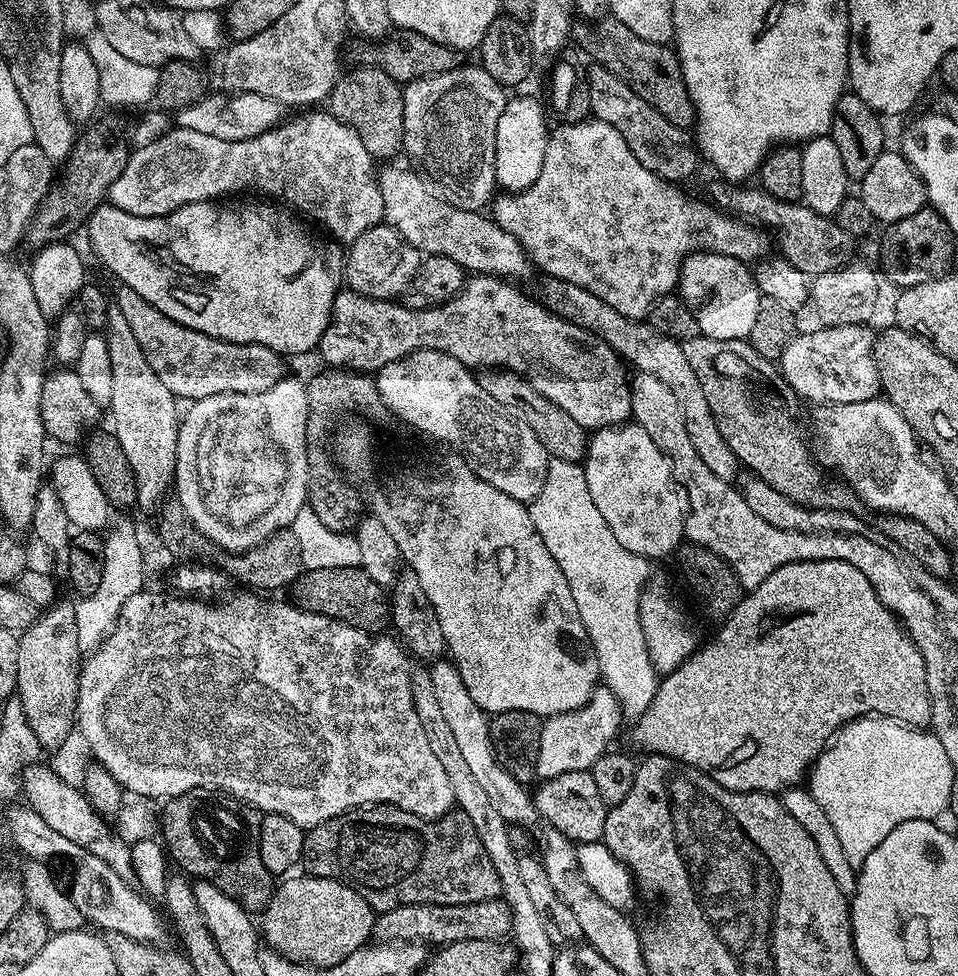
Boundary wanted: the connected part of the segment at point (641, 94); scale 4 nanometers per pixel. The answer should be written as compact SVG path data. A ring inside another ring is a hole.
M605 18L595 25L596 40L588 44L590 51L596 55L597 65L609 68L638 98L642 98L662 118L674 122L674 126L685 130L691 129L696 123L696 107L692 105L690 94L686 90L686 82L682 78L680 59L668 44L646 42L646 38L638 38L630 26L622 26L615 18Z

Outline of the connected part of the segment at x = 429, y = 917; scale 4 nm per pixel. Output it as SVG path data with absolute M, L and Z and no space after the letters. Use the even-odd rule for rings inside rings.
M503 899L473 904L407 904L377 915L372 935L382 944L423 944L443 946L463 940L495 940L512 930L512 912Z

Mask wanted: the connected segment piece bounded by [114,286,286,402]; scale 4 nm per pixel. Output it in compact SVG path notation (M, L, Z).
M123 286L117 289L114 307L126 318L134 338L138 338L138 346L142 346L142 354L146 354L150 370L154 370L154 374L162 378L162 386L181 401L201 400L223 392L257 392L284 379L286 360L280 353L261 344L235 344L210 338L210 334L190 330L190 326L166 318L166 314L150 306L142 294L134 294L134 290Z

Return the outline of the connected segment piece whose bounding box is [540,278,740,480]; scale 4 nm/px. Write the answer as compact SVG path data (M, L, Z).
M551 278L543 282L545 284L540 288L541 294L544 295L542 303L549 312L555 312L557 316L569 320L571 324L585 328L587 332L593 332L597 338L610 345L625 363L634 364L637 371L654 374L660 382L665 383L673 391L682 408L691 445L698 451L702 462L719 477L733 479L732 476L740 468L739 460L722 438L717 423L714 422L713 411L710 410L706 394L703 393L693 366L686 359L683 345L668 335L659 333L646 320L630 319L620 315L618 310L602 302L598 294L590 294L590 290L582 290L582 286L574 286L574 282Z

